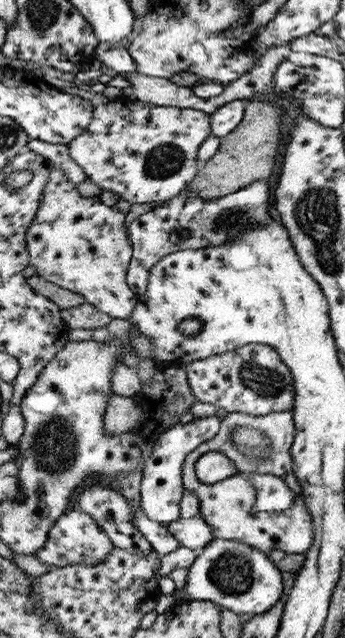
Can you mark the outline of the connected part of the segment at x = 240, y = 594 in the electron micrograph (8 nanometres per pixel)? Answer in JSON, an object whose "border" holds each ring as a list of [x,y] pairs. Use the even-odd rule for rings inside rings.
{"border":[[[215,536],[210,544],[198,551],[196,560],[188,568],[186,584],[182,590],[175,590],[173,596],[175,604],[188,603],[191,600],[210,600],[236,614],[261,615],[282,600],[282,574],[272,564],[267,552],[239,540],[226,540]]]}

